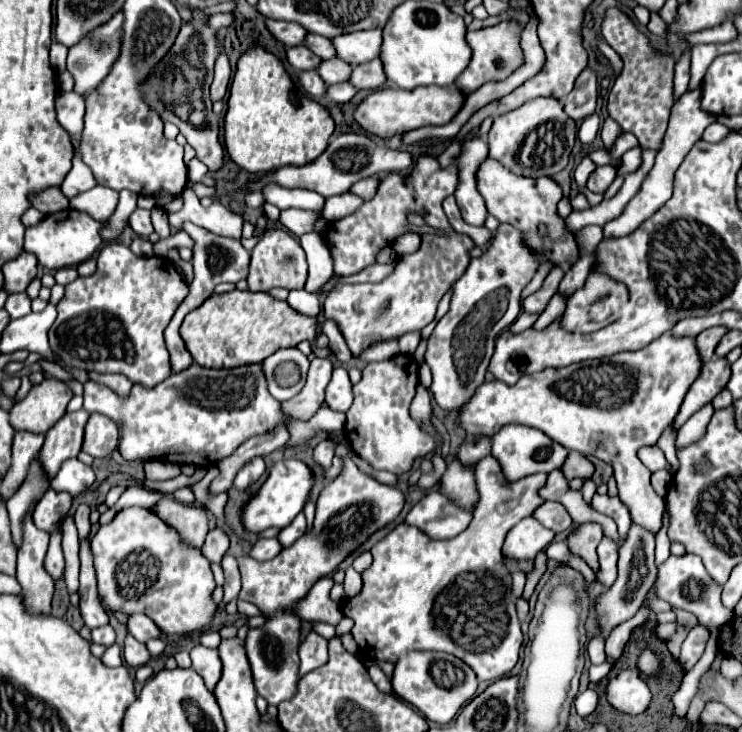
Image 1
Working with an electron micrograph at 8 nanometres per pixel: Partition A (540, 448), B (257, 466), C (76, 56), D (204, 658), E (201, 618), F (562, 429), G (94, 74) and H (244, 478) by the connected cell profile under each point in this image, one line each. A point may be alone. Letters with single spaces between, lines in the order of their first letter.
A
B H
C G
D
E
F

